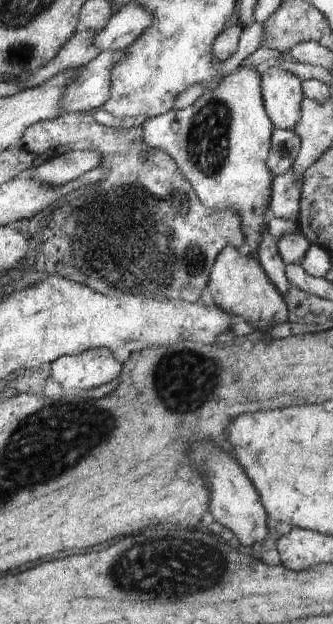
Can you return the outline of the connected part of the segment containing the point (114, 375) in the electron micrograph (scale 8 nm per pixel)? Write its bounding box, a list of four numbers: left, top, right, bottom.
[51,348,122,392]

